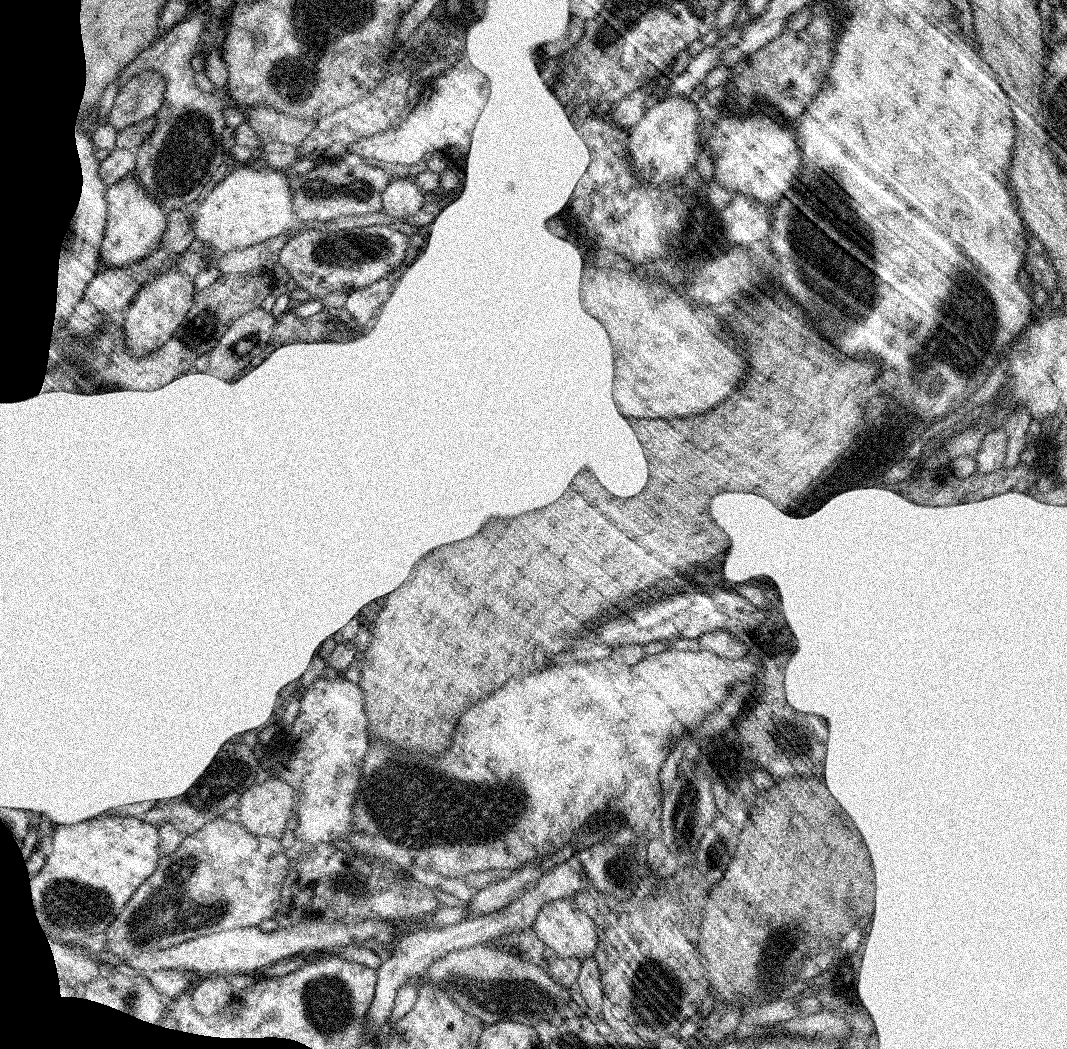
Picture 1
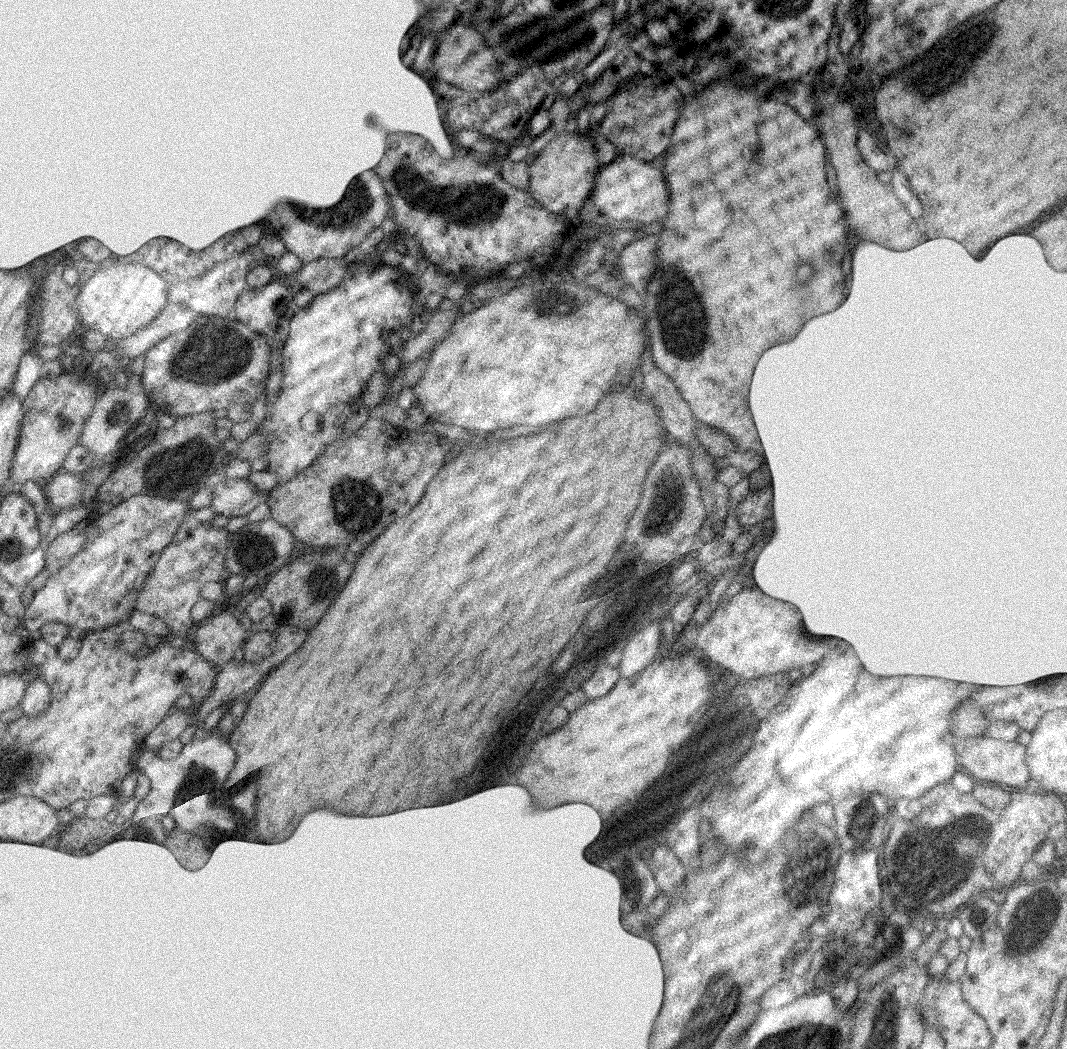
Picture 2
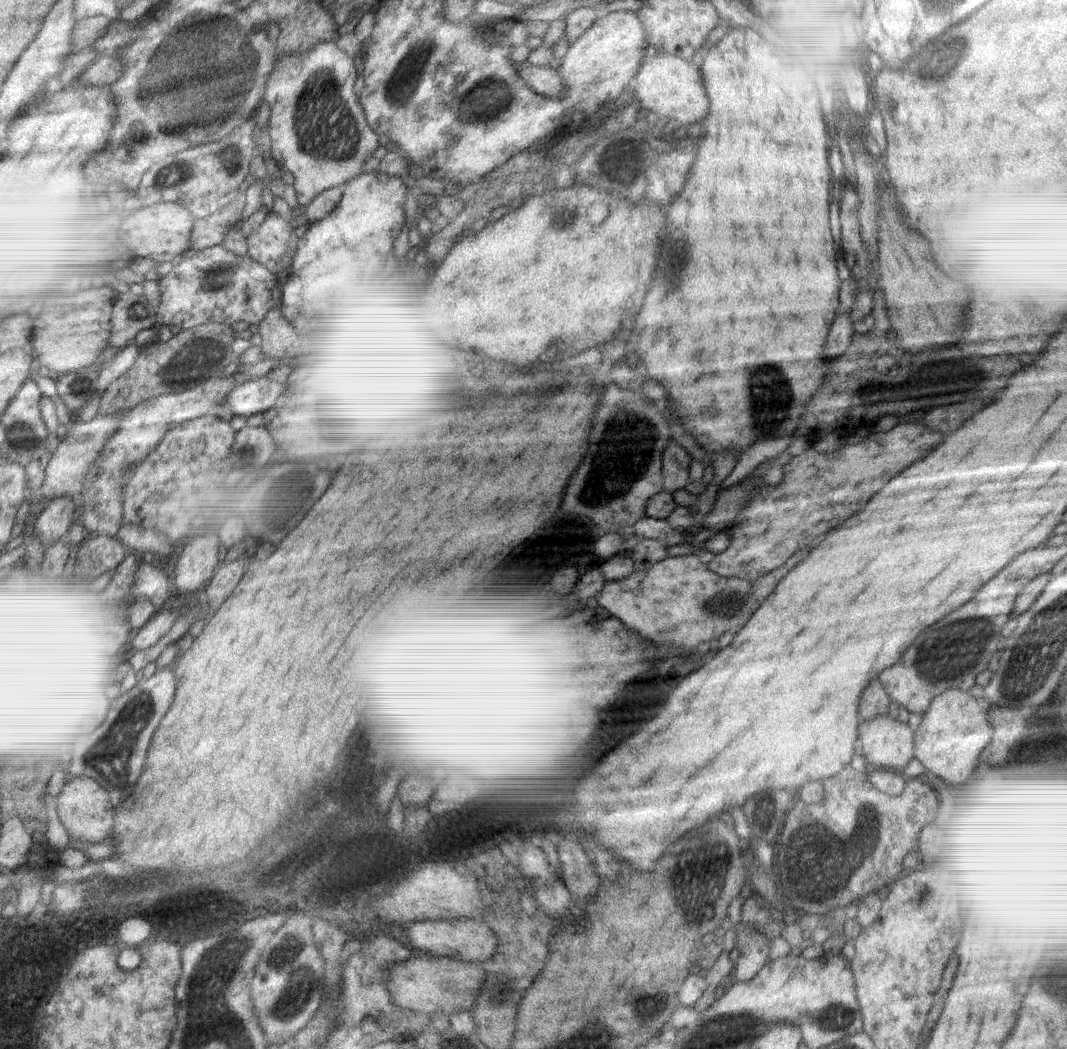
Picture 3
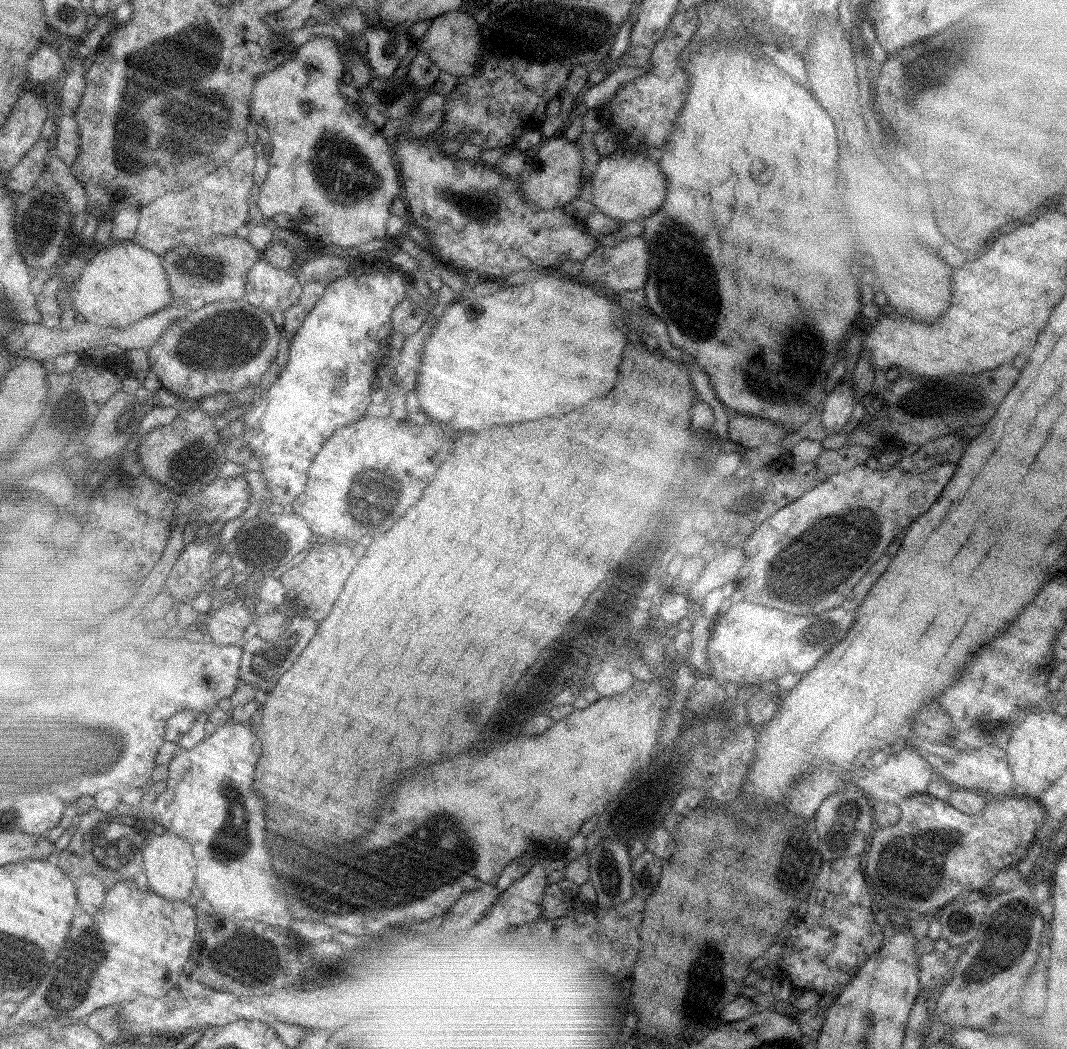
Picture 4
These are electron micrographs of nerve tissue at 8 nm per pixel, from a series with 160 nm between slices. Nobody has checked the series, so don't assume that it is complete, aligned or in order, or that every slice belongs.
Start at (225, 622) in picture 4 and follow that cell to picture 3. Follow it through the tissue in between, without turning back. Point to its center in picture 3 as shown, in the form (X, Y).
(198, 560)

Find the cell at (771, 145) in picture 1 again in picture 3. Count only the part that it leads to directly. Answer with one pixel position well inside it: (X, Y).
(675, 89)

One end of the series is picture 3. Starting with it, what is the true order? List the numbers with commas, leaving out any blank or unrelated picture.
3, 2, 4, 1

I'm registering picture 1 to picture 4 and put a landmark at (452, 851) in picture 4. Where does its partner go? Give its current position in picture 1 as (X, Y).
(537, 788)

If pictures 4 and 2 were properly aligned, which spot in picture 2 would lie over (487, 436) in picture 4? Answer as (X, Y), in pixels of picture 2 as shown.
(469, 444)

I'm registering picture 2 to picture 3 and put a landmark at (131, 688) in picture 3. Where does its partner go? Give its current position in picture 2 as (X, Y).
(177, 762)

